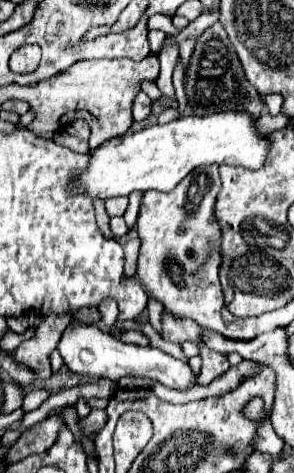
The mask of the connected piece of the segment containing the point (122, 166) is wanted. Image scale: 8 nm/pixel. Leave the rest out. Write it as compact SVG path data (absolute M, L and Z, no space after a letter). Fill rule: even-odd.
M219 111L207 117L187 115L167 125L153 125L133 135L115 137L95 149L87 171L79 177L79 183L71 187L71 193L87 191L91 199L109 199L129 195L131 191L171 191L193 169L213 163L259 169L267 159L271 139L261 133L255 123L249 113Z

